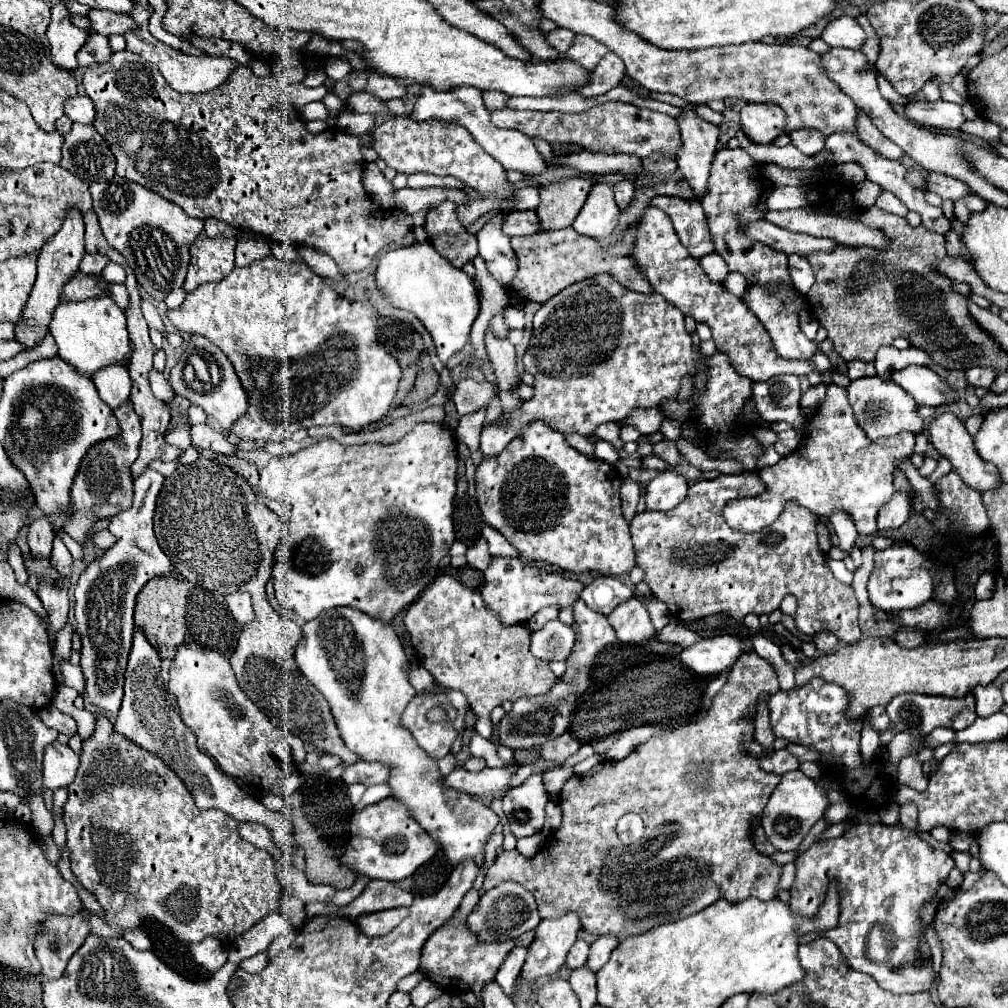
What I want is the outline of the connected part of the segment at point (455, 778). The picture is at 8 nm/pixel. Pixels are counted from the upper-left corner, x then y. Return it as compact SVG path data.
M456 768L450 776L443 779L443 784L448 788L458 788L458 790L480 796L480 794L506 788L514 772L516 768L484 768L474 774L464 768Z

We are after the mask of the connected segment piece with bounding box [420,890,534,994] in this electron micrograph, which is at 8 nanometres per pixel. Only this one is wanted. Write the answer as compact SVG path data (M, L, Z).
M470 890L462 898L462 904L454 912L454 916L450 920L446 920L446 924L442 924L442 928L436 928L432 932L432 936L426 940L426 944L422 946L420 972L424 974L424 978L436 982L444 992L458 994L458 990L462 990L462 992L472 990L472 992L480 994L482 988L494 980L494 976L496 976L500 964L504 962L504 958L508 956L508 952L514 946L528 946L534 940L534 930L530 930L530 932L522 934L518 940L510 940L510 942L494 942L494 944L478 942L476 936L466 928L466 916L468 916L470 908L474 908L468 902L476 902L476 892L478 890Z

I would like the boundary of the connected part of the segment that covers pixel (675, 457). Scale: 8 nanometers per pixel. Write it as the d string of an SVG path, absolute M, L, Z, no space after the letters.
M662 440L662 442L654 444L654 454L660 456L662 460L666 460L672 468L682 462L682 456L680 456L680 452L676 450L676 444L674 444L674 442L664 442L664 440Z

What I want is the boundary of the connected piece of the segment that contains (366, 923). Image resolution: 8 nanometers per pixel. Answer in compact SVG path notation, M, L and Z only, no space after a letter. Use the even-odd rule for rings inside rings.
M390 908L390 910L382 910L382 912L362 914L354 922L358 924L360 932L364 932L366 936L384 936L406 916L408 916L408 908Z

